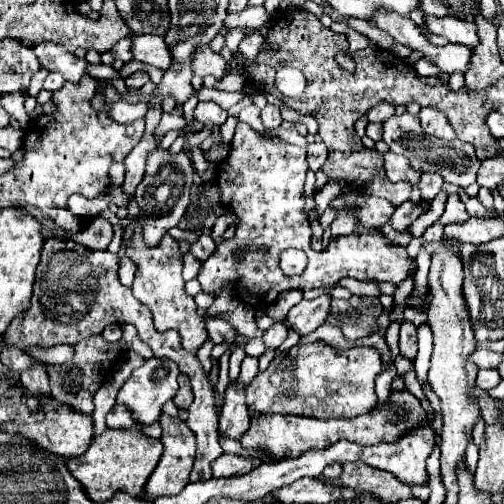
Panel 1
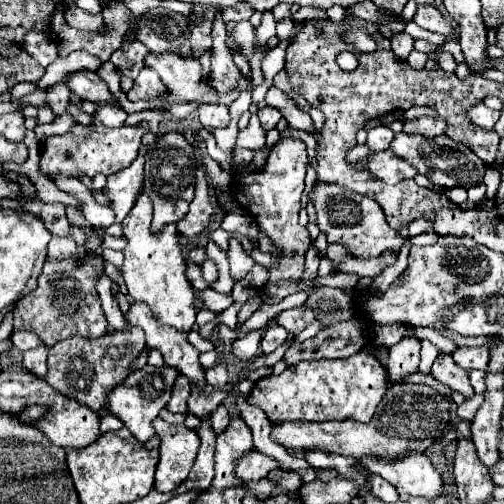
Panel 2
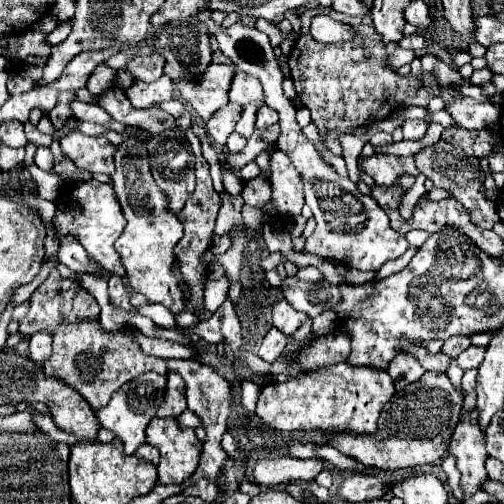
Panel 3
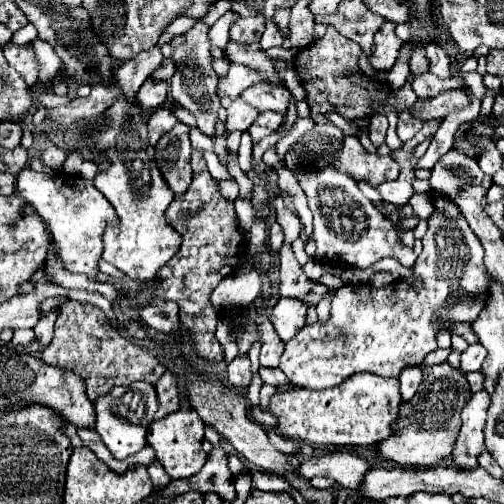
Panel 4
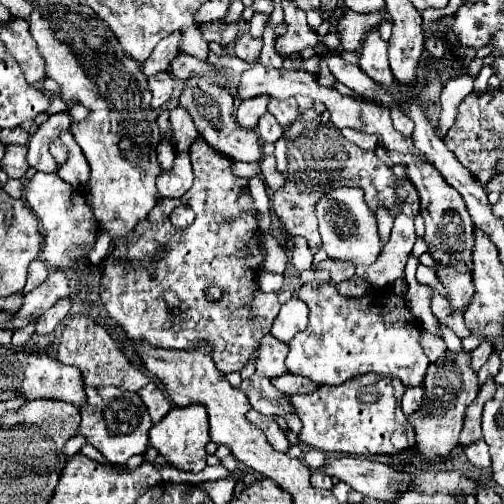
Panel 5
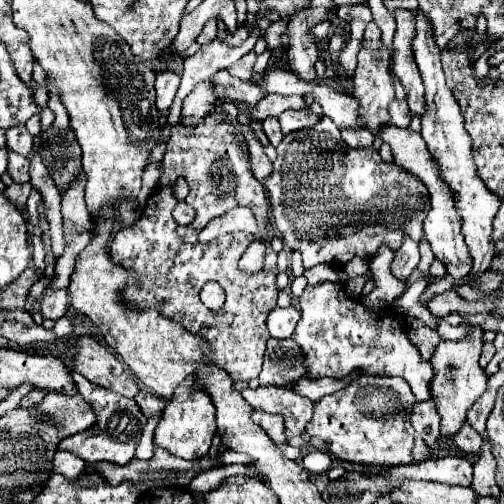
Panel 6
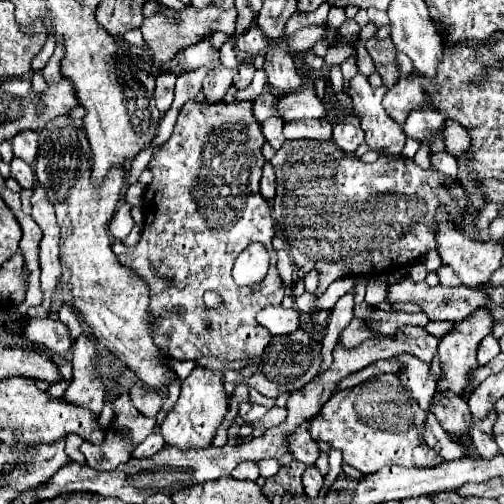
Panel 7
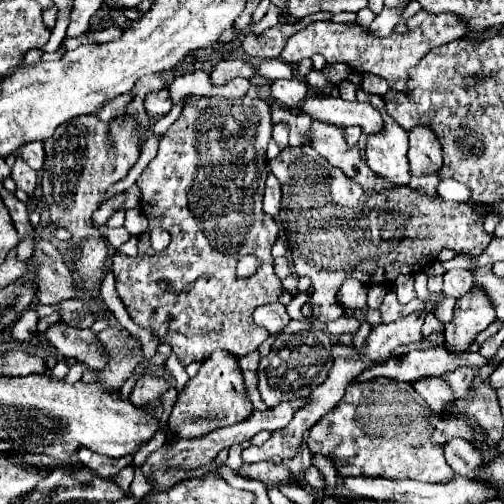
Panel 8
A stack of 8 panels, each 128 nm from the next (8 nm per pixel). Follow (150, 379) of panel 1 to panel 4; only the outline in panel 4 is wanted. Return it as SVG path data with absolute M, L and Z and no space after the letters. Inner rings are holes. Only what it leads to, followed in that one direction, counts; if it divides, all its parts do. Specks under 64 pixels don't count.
M132 382L130 386L116 386L108 394L100 396L94 402L96 408L96 424L94 430L100 434L102 442L108 446L116 460L124 460L146 446L146 430L154 420L154 412L158 410L158 400L154 386L148 382Z

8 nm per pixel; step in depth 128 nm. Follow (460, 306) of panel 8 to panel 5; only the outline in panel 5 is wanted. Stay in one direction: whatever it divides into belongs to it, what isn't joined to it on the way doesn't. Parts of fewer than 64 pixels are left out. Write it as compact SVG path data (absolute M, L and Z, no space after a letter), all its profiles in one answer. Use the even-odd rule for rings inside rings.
M446 350L444 356L452 356L452 358L440 358L428 366L428 380L424 380L424 388L428 394L426 404L422 410L416 412L416 416L408 418L408 422L416 428L414 452L416 456L426 460L436 456L448 456L458 446L460 430L464 424L464 412L480 390L478 376L470 368L470 352L462 350L454 354Z

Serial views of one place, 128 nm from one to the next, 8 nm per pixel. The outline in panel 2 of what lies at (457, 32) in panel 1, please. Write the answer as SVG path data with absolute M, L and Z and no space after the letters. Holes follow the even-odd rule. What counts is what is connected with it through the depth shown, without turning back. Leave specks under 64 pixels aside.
M418 6L414 22L430 32L438 32L442 36L454 34L454 28L448 24L448 20L434 8L434 6Z

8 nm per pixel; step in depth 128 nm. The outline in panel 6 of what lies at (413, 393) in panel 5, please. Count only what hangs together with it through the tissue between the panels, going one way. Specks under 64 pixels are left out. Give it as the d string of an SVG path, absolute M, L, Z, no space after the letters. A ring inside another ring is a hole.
M418 402L410 412L410 424L430 448L440 448L440 416L434 402Z

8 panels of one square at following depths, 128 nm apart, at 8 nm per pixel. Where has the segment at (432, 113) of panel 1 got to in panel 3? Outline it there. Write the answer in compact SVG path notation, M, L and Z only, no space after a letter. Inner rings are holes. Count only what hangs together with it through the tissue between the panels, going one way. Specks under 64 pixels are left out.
M412 119L406 120L402 124L402 132L404 132L404 140L420 140L428 129L428 125L424 120Z

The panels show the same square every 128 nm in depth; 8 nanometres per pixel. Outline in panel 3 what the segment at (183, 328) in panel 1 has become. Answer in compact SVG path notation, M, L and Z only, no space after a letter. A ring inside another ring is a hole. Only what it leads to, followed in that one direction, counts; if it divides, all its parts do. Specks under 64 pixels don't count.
M124 138L116 148L116 172L112 174L110 184L116 192L128 226L114 242L114 248L120 254L132 290L142 292L150 302L164 304L172 314L178 314L184 308L186 296L176 278L174 246L184 232L180 220L168 212L168 196L164 196L164 192L156 186L148 158L144 156L148 156L148 152L140 138Z

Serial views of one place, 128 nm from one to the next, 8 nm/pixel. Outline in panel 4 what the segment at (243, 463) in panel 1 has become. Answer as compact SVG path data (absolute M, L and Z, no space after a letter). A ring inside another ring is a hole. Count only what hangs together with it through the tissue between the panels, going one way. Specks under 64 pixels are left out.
M334 452L334 454L322 454L322 456L312 456L304 460L300 468L300 476L304 476L306 480L314 476L326 476L336 480L344 488L356 490L364 482L364 476L368 470L370 470L370 464L366 458Z

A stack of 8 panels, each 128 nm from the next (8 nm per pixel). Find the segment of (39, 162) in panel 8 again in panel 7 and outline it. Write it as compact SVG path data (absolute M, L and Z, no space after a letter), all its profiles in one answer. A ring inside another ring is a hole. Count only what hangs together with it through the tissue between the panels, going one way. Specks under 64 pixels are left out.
M20 132L16 138L12 138L12 148L18 158L22 158L28 164L34 164L38 156L38 134L36 132Z

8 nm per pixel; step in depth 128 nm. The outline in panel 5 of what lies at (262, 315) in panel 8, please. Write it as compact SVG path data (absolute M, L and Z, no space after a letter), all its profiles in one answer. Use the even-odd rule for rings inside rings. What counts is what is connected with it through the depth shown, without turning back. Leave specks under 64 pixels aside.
M292 298L280 308L280 314L272 324L272 336L278 338L280 342L290 342L298 332L306 328L306 322L308 322L308 306L302 300Z

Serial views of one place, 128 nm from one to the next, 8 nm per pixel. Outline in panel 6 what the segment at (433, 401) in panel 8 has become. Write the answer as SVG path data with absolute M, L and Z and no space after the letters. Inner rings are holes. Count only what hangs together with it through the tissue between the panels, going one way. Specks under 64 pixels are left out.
M468 422L462 424L460 432L456 432L456 438L452 438L452 440L460 450L464 450L468 454L478 454L480 446L482 446L482 436Z

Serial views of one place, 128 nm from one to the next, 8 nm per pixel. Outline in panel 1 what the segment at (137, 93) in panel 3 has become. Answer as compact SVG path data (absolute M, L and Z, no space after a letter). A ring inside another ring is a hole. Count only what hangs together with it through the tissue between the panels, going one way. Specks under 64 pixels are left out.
M134 72L132 76L126 78L126 86L128 86L128 88L134 88L134 90L140 90L148 80L150 80L150 78L148 78L146 72Z

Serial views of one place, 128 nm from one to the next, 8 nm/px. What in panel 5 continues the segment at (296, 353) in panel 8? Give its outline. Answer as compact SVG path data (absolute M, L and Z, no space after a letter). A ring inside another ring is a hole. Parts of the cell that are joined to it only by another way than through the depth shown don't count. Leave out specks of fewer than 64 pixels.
M266 334L260 344L260 358L256 360L256 374L266 378L278 378L288 374L288 368L284 364L288 356L288 344L272 338Z

